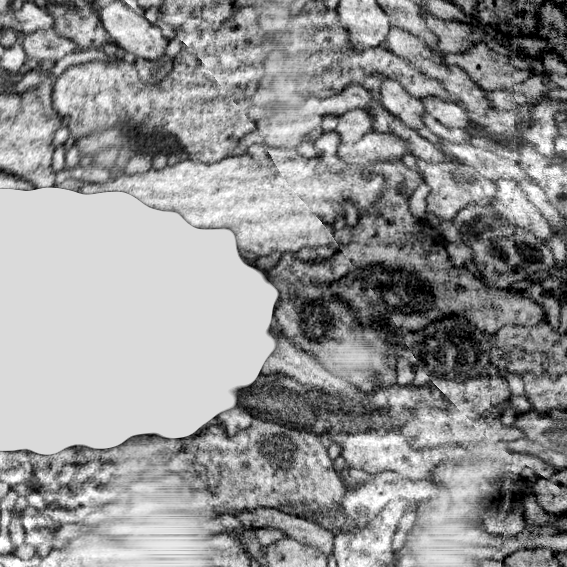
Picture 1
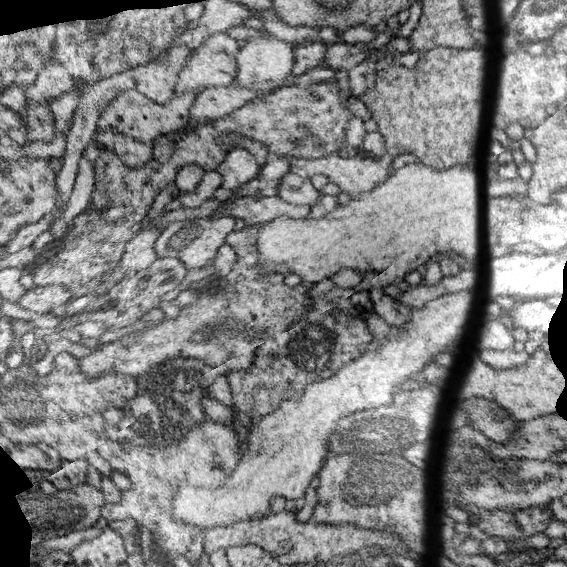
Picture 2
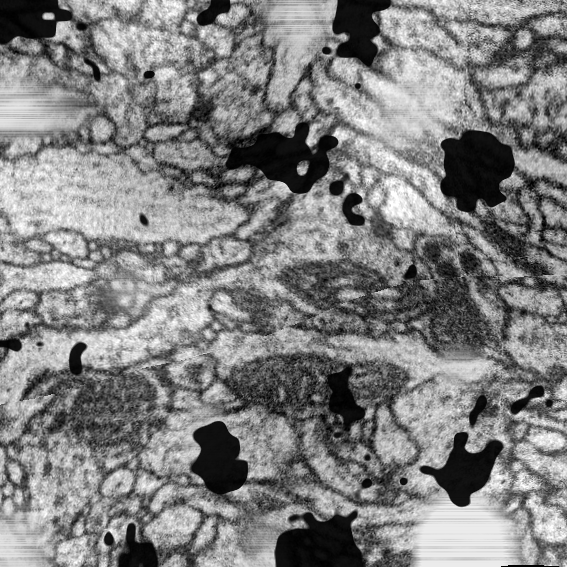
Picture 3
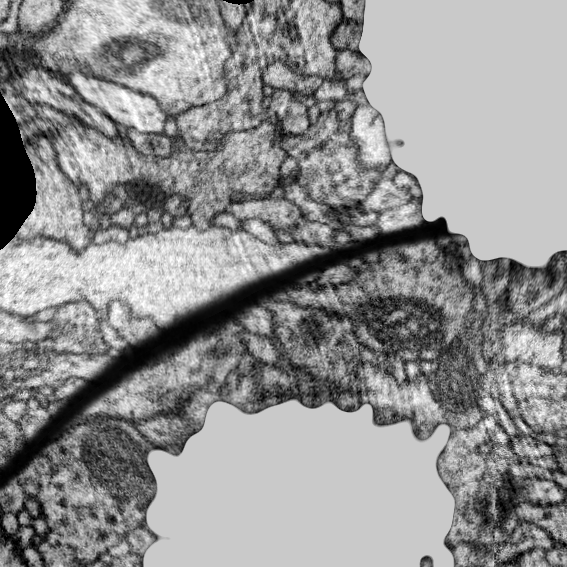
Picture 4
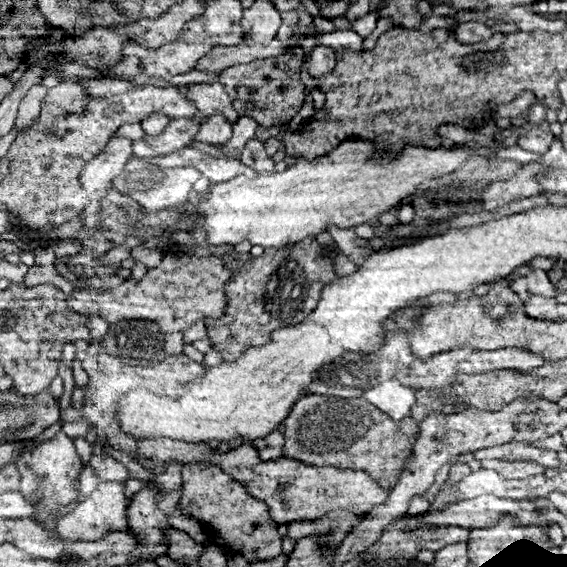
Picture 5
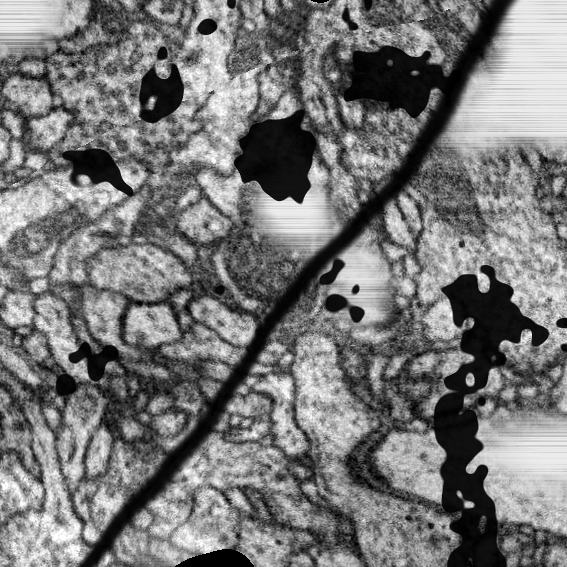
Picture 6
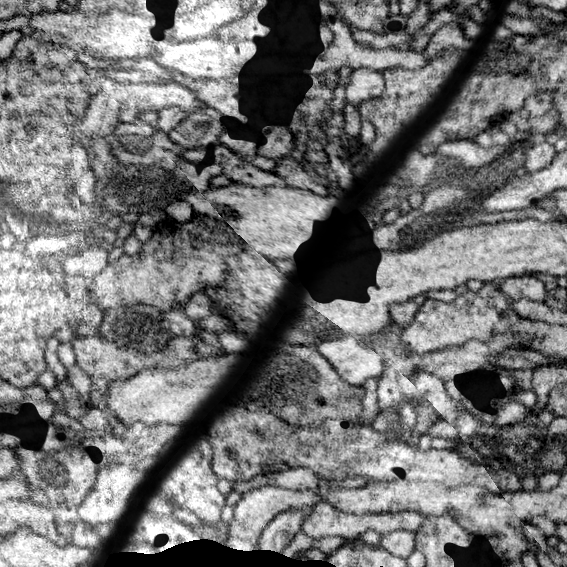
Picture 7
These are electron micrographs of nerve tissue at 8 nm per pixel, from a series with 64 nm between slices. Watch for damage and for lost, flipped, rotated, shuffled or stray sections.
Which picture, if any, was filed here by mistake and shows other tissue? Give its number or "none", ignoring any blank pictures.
6

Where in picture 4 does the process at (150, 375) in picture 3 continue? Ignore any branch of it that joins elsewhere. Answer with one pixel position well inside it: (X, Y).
(86, 493)

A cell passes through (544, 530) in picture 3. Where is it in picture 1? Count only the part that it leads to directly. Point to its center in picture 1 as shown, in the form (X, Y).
(538, 566)

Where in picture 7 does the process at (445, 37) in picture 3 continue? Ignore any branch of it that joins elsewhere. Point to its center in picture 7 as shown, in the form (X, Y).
(221, 9)

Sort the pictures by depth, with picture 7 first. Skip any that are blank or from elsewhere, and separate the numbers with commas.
7, 5, 2, 1, 4, 3

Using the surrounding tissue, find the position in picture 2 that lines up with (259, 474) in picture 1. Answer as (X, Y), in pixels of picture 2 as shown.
(405, 508)

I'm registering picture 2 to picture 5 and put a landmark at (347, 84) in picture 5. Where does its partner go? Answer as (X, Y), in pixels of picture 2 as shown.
(392, 106)

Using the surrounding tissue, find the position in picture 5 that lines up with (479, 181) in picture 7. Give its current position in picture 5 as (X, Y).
(484, 175)

